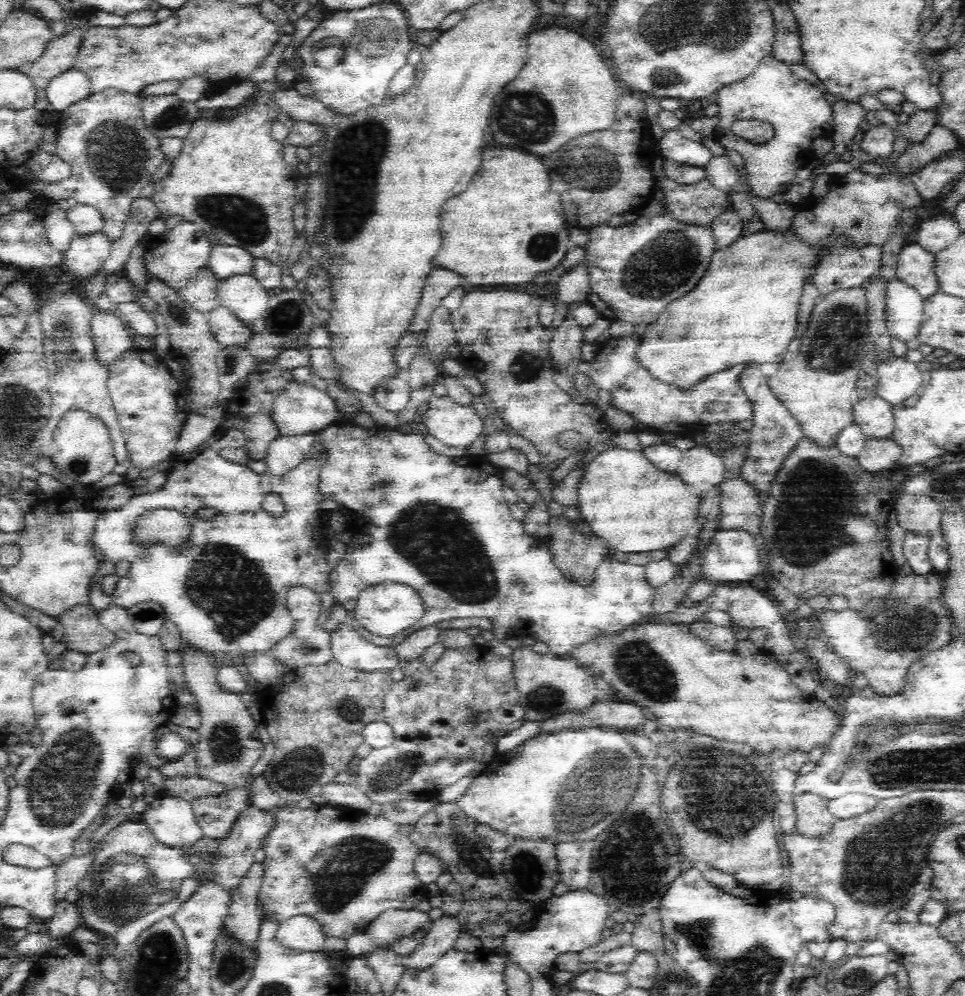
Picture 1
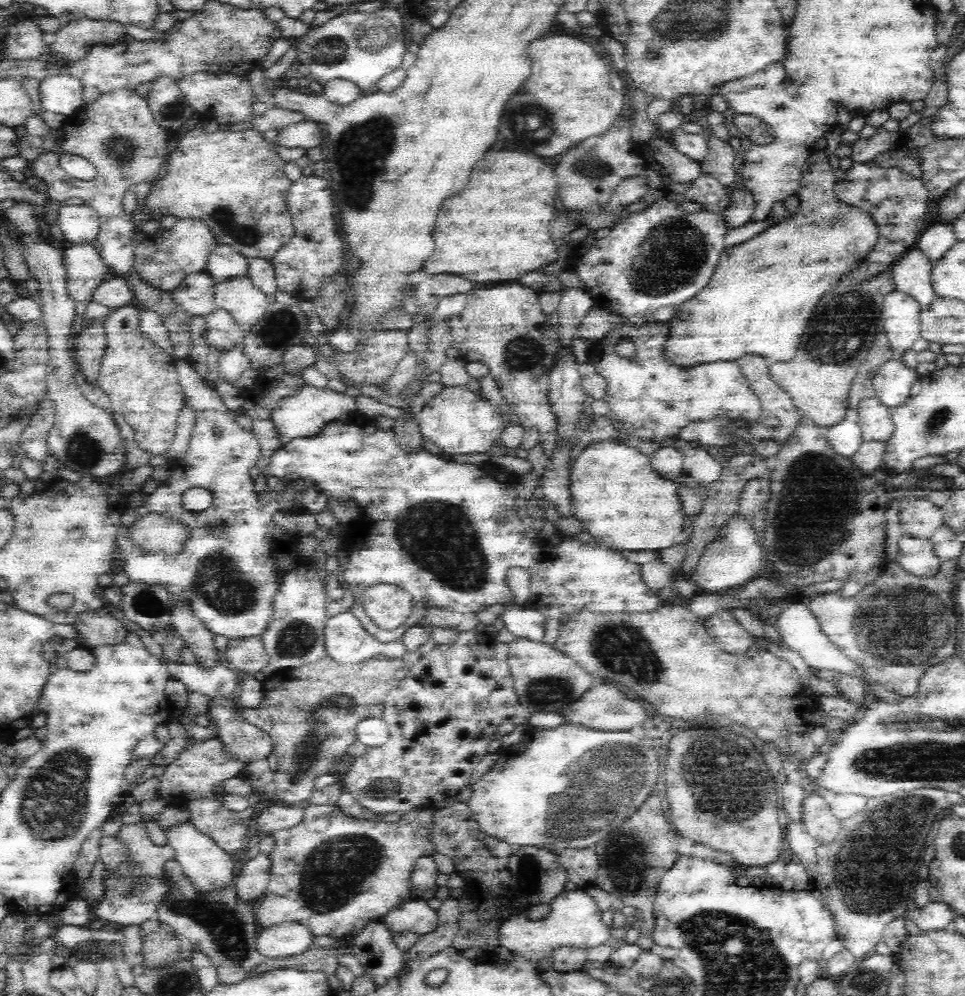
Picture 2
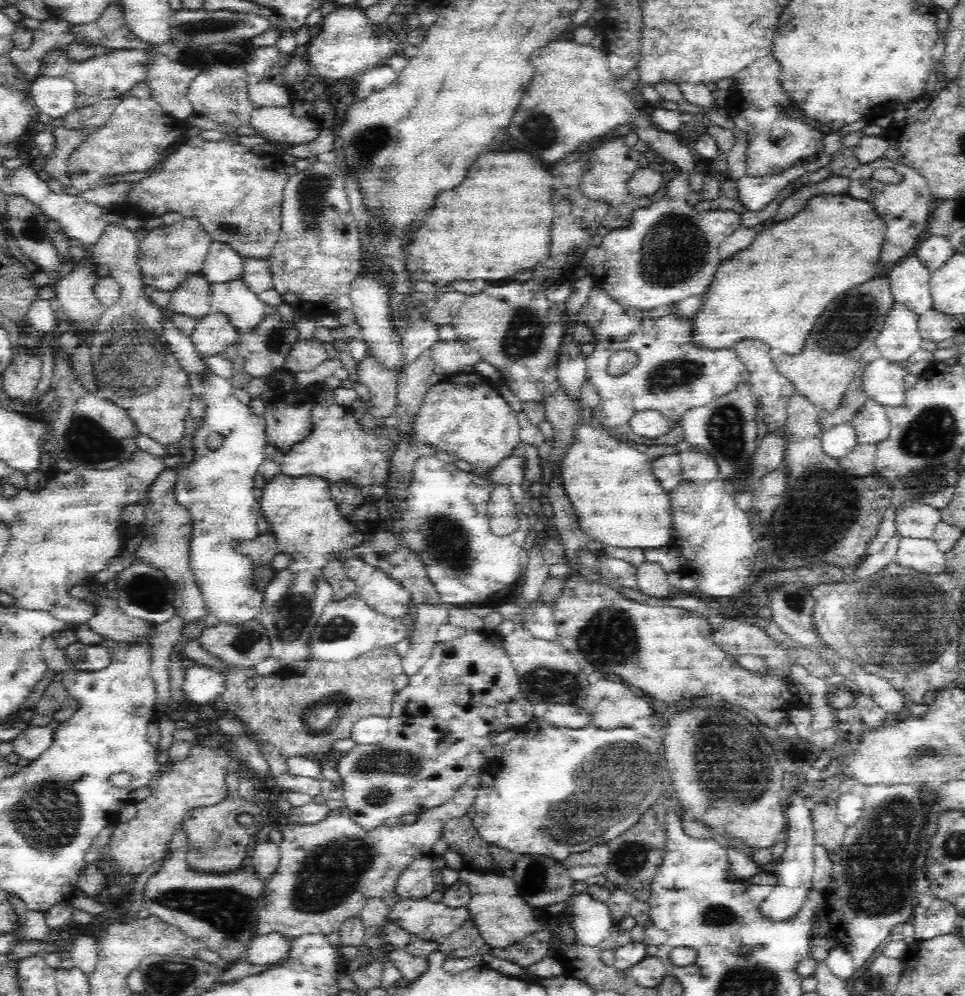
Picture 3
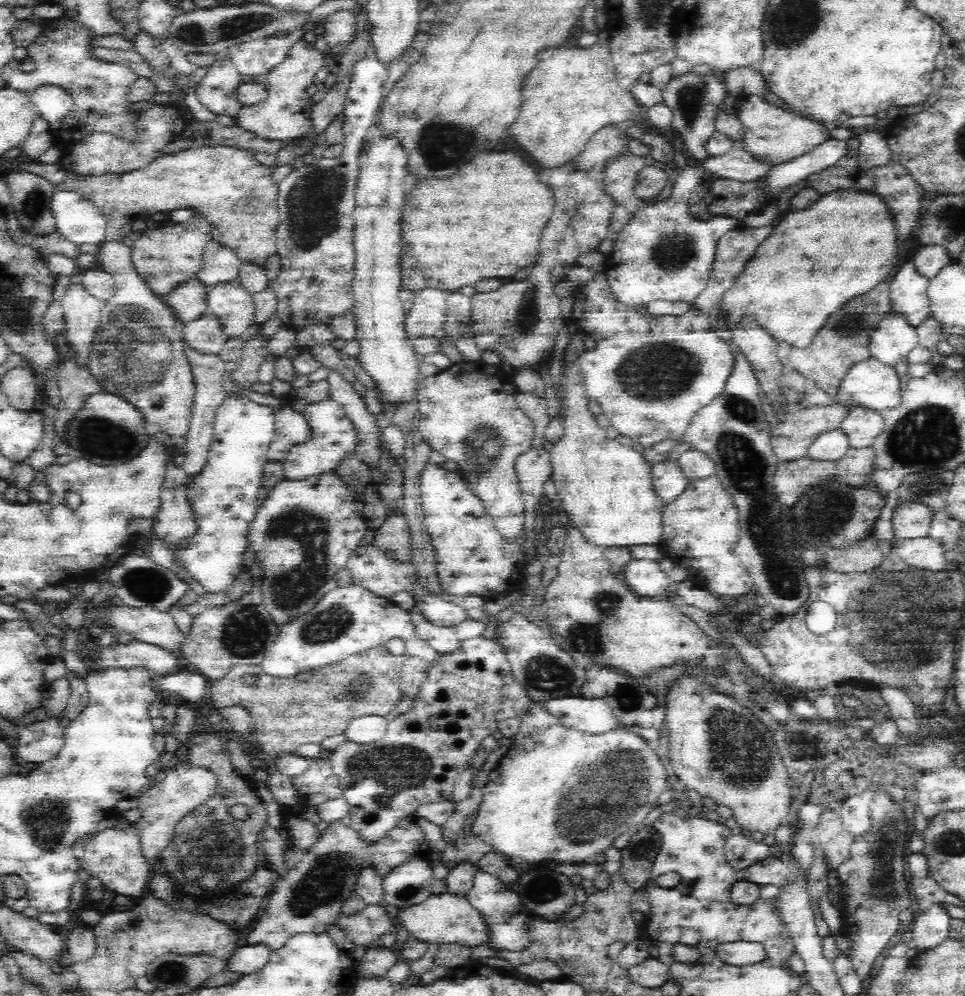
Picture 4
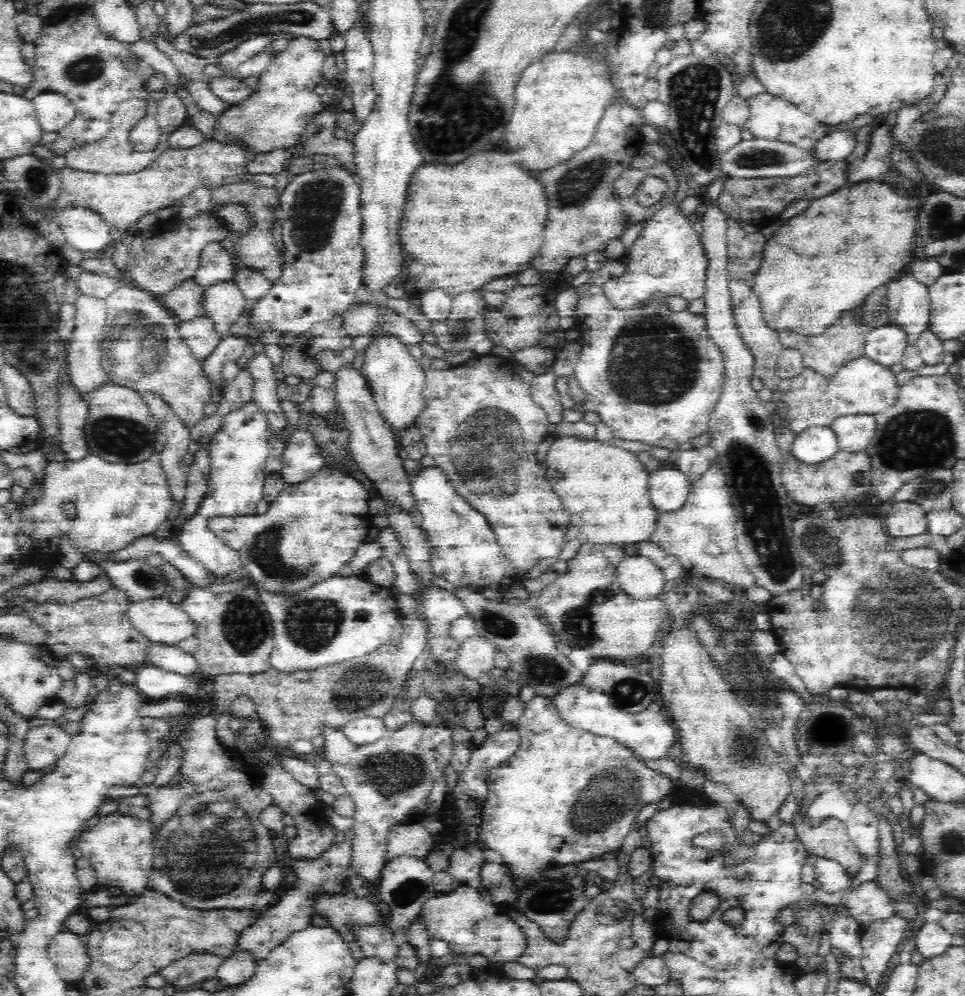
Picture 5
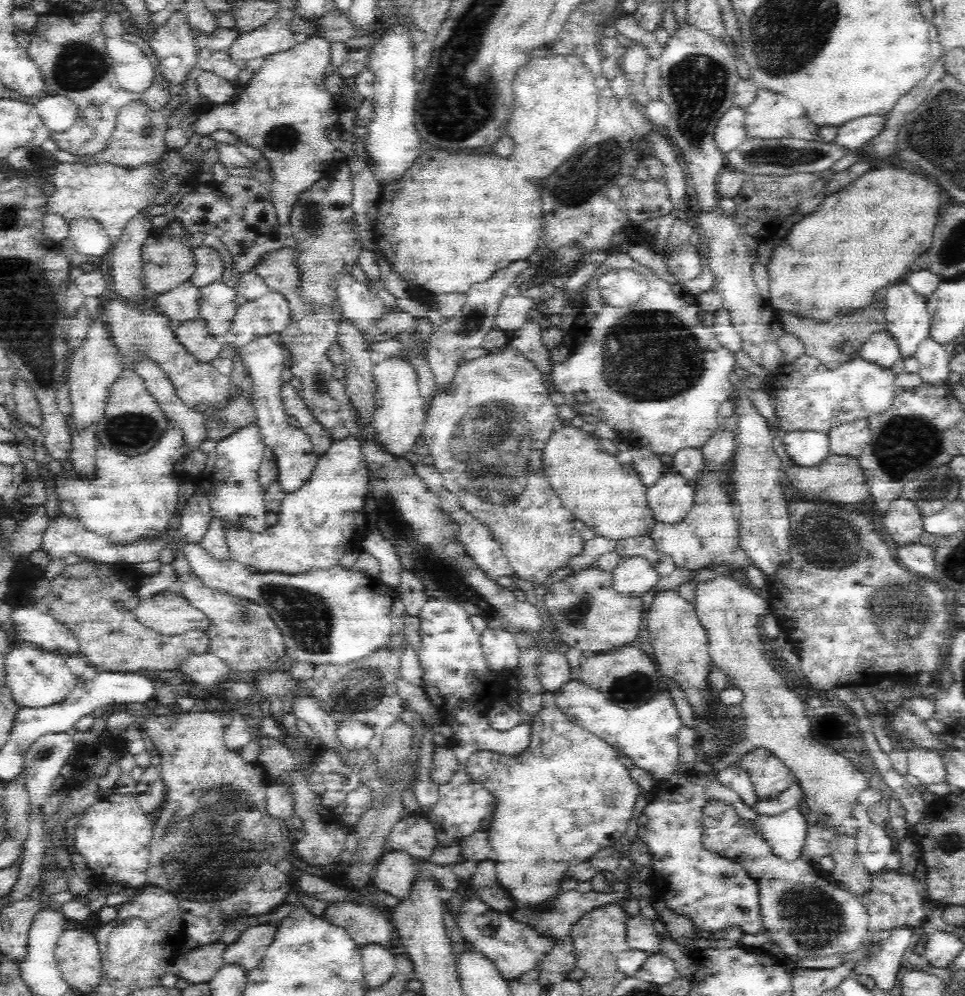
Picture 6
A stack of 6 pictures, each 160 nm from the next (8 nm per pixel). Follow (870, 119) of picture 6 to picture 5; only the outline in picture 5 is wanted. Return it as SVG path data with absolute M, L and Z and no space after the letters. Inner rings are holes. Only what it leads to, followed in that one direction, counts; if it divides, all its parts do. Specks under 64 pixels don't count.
M855 128L850 130L836 130L836 132L828 133L824 138L821 138L816 146L812 149L816 159L822 161L844 161L856 146L856 132Z

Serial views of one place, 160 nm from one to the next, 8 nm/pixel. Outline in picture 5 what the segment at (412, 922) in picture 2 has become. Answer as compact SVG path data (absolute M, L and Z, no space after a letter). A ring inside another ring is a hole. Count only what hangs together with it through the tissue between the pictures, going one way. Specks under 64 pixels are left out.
M457 883L448 892L435 891L422 905L422 921L428 925L433 939L446 941L449 948L462 956L482 955L492 966L518 962L529 948L524 929L510 915L500 913L498 907L482 897L478 888Z

